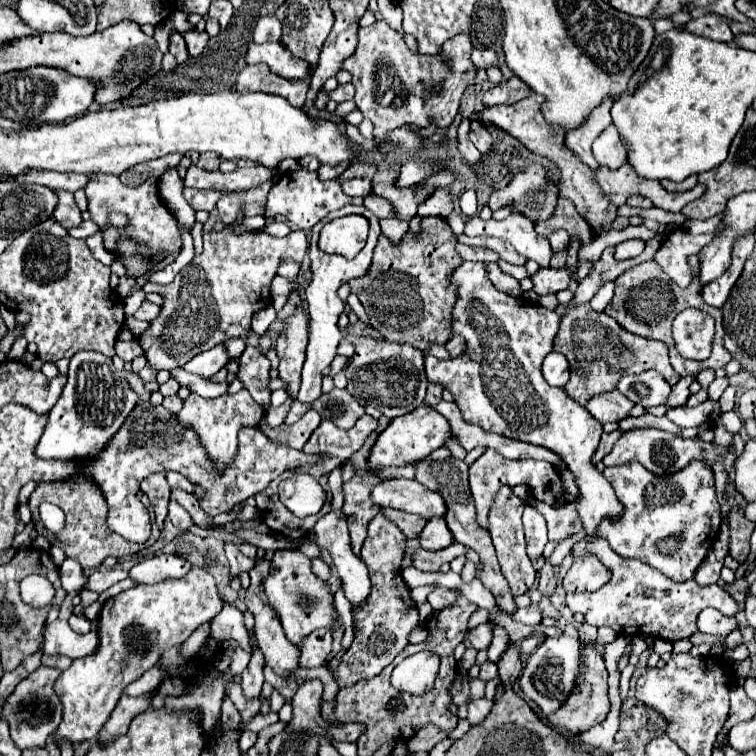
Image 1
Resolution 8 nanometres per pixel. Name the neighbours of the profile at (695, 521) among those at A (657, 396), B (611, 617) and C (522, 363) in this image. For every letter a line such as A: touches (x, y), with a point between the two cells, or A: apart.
A: apart
B: touches (641, 561)
C: touches (615, 497)

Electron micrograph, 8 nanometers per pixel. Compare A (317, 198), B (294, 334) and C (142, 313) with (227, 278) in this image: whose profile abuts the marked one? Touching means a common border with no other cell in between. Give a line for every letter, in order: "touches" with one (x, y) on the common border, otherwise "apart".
A: touches (299, 229)
B: apart
C: touches (157, 316)

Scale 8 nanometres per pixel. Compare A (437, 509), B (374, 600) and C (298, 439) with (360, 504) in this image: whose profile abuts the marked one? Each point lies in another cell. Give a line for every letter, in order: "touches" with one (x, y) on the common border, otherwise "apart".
A: touches (369, 496)
B: touches (367, 532)
C: apart

